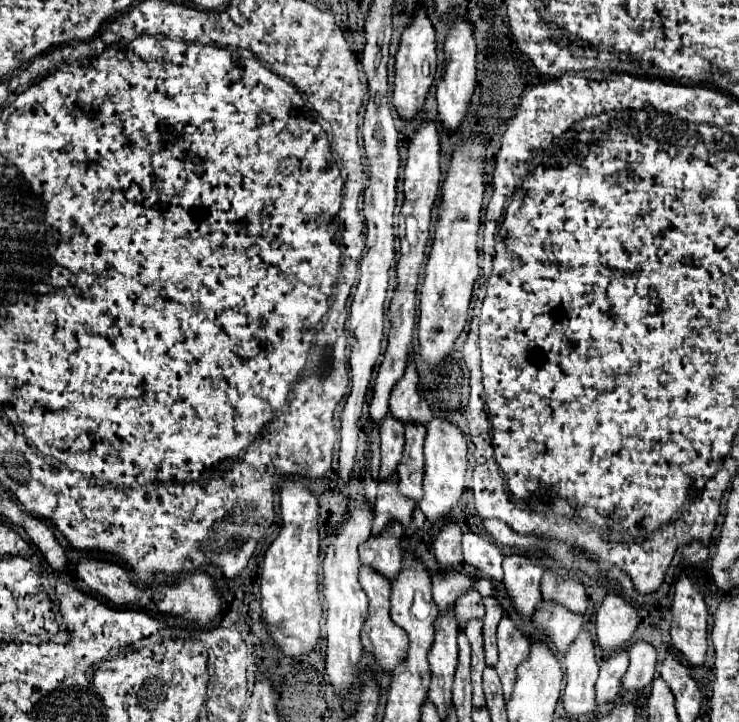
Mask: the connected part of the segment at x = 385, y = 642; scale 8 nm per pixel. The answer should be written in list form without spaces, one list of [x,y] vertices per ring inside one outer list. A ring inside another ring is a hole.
[[[371,566],[359,568],[359,582],[369,596],[369,616],[367,616],[363,630],[361,630],[361,644],[367,652],[371,652],[375,656],[377,664],[383,670],[393,670],[399,664],[399,660],[403,658],[403,654],[407,652],[407,634],[403,634],[403,630],[395,622],[391,622],[391,618],[389,618],[391,584],[387,582],[387,578],[383,578],[383,574],[379,574],[377,570],[371,570]]]

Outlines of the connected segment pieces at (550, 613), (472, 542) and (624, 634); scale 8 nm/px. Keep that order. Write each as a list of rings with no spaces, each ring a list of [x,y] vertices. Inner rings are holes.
[[[541,600],[533,614],[533,620],[539,632],[549,636],[557,652],[565,652],[569,648],[569,644],[577,638],[585,622],[583,614],[569,612],[567,606],[559,606],[551,600]]]
[[[467,530],[463,534],[463,556],[465,564],[481,570],[481,576],[489,576],[491,580],[503,580],[503,554],[495,542],[485,540],[479,534]]]
[[[609,592],[603,598],[601,608],[597,610],[597,642],[603,652],[615,652],[629,644],[635,628],[639,624],[639,614],[635,606],[619,596]]]

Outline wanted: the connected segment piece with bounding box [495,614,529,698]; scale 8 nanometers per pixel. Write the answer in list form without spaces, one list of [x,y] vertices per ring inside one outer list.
[[[505,614],[497,628],[497,642],[499,642],[499,662],[495,668],[499,672],[505,698],[509,698],[515,686],[515,670],[529,656],[529,638],[521,630],[521,626],[511,616]]]

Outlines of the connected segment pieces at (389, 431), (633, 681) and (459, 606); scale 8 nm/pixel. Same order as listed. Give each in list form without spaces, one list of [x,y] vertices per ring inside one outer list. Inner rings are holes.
[[[387,412],[387,418],[383,418],[383,422],[379,426],[379,434],[381,434],[381,480],[387,478],[389,474],[393,474],[399,460],[403,458],[403,444],[405,444],[403,432],[405,432],[403,422],[399,422],[399,418],[395,418],[391,412]]]
[[[635,642],[629,648],[629,668],[623,676],[623,690],[627,694],[643,692],[655,676],[655,664],[657,664],[657,652],[649,642]]]
[[[469,590],[467,594],[461,594],[455,602],[455,614],[459,624],[467,622],[469,618],[483,618],[485,608],[483,608],[483,596],[475,590]]]

